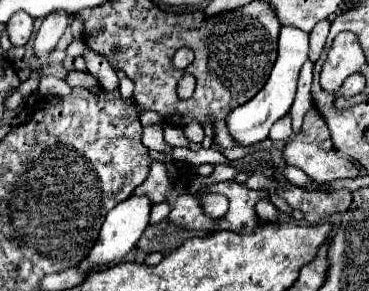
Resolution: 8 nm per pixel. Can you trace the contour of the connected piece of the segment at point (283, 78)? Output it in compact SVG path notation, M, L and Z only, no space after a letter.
M282 26L280 30L280 40L278 40L278 60L272 68L272 74L266 82L266 86L246 104L234 108L228 118L226 118L226 126L228 132L232 136L234 142L238 142L240 146L252 146L256 142L262 142L264 138L268 138L270 126L280 120L282 116L288 114L292 102L294 102L294 94L296 94L296 82L298 82L298 72L302 68L302 64L308 60L308 36L304 30L300 28L290 28L290 26Z

